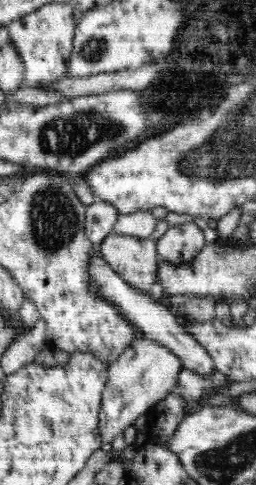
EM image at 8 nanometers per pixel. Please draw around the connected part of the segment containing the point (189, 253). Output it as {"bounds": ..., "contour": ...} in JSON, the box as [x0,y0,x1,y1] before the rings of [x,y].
{"bounds":[156,222,205,265],"contour":[[[186,222],[179,226],[169,225],[168,231],[156,242],[156,250],[162,261],[180,265],[190,263],[205,247],[203,230],[194,222]]]}

